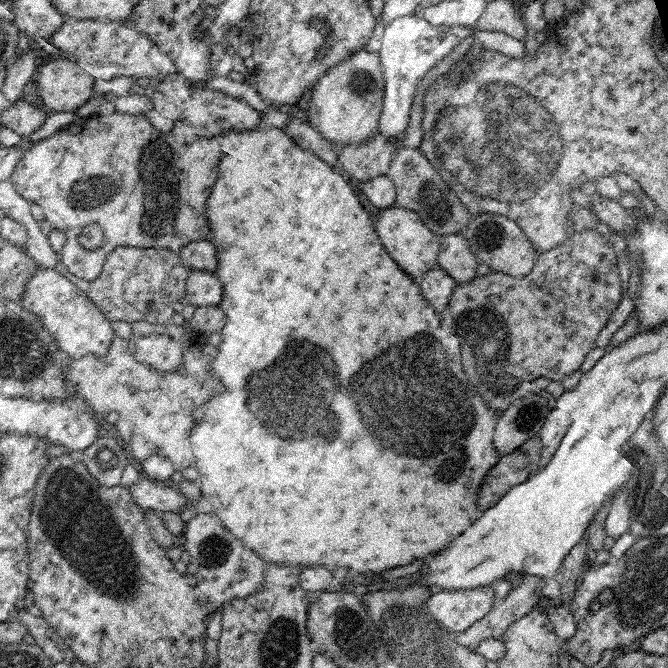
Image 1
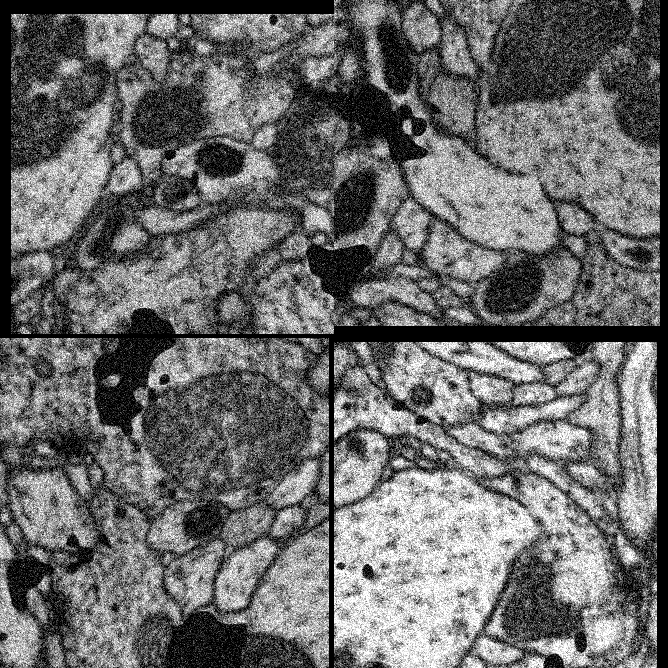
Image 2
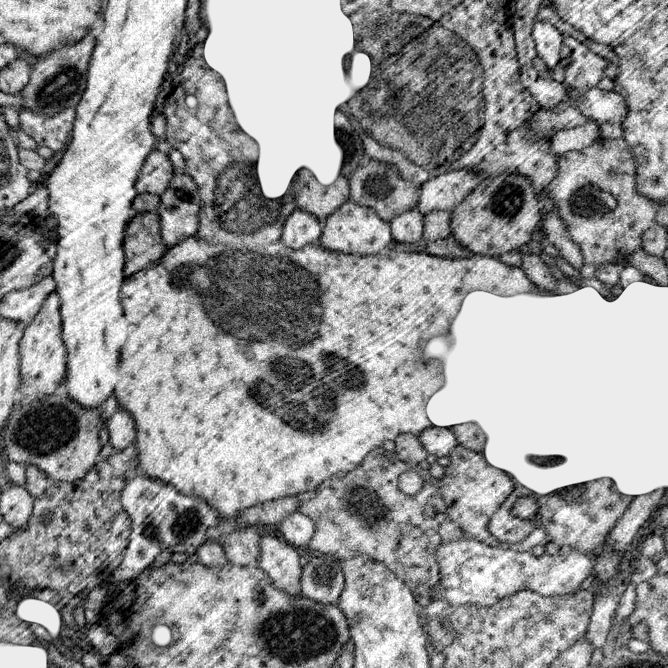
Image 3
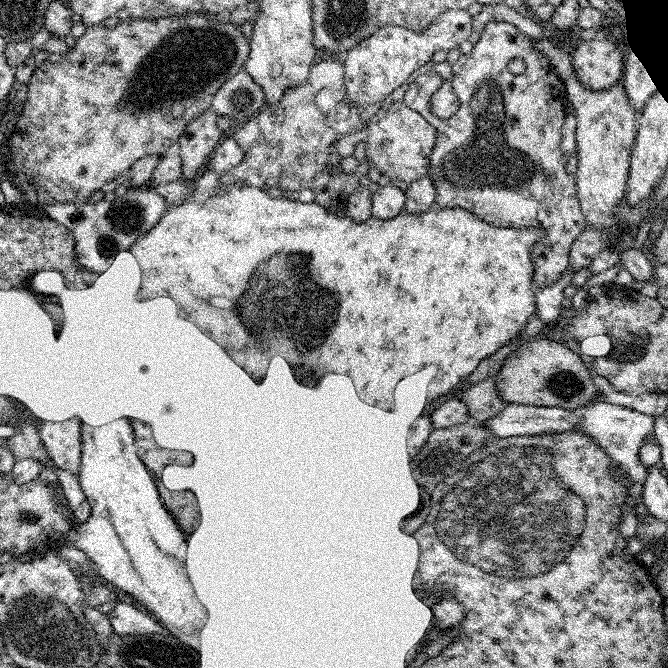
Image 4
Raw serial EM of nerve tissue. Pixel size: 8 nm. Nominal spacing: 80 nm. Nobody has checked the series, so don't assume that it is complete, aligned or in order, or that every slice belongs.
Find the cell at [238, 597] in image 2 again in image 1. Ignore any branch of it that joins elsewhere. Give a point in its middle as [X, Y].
[413, 248]

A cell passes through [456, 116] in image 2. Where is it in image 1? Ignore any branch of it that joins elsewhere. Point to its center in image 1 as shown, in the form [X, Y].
[511, 471]

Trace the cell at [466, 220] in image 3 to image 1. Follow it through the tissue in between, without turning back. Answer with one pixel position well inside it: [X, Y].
[346, 107]

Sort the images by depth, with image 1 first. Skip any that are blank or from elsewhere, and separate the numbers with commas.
1, 4, 3, 2

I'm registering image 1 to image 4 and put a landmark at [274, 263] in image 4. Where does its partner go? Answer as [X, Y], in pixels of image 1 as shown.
[252, 405]

